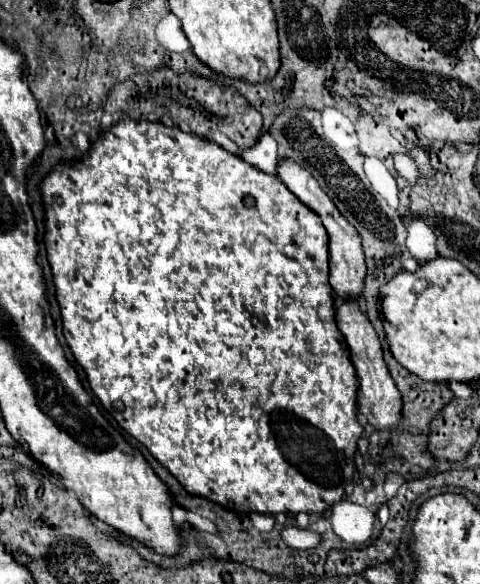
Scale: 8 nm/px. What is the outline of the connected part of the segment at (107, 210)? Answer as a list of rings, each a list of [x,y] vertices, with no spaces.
[[[128,116],[120,118],[116,124],[112,124],[108,130],[100,132],[98,140],[94,140],[90,144],[90,150],[74,162],[60,162],[52,168],[52,172],[40,182],[40,192],[42,192],[42,202],[44,202],[44,244],[48,250],[48,262],[52,268],[52,278],[54,278],[54,286],[56,286],[56,300],[60,304],[60,314],[64,320],[64,338],[76,358],[76,362],[84,368],[90,388],[94,390],[94,394],[98,396],[98,400],[102,402],[102,406],[116,418],[116,422],[130,434],[134,436],[138,442],[142,442],[150,454],[170,470],[170,474],[190,492],[190,494],[198,494],[204,496],[216,504],[220,504],[222,508],[230,508],[234,512],[264,512],[264,514],[278,514],[278,512],[290,512],[290,514],[298,514],[298,512],[306,512],[306,514],[324,514],[326,510],[330,510],[334,506],[334,502],[342,500],[346,494],[346,484],[354,478],[354,452],[356,452],[356,442],[362,436],[362,426],[356,420],[356,390],[358,390],[358,380],[356,380],[356,370],[352,368],[350,362],[350,352],[346,346],[344,336],[340,334],[336,320],[334,320],[334,298],[332,298],[332,288],[328,284],[328,234],[324,230],[324,226],[320,224],[320,218],[304,204],[300,204],[300,200],[296,200],[296,196],[292,196],[292,192],[288,192],[288,188],[278,180],[278,176],[274,174],[266,174],[258,168],[254,168],[252,164],[244,162],[240,156],[220,148],[218,144],[200,138],[192,132],[182,132],[180,128],[168,128],[160,122],[148,122],[148,120],[132,120]]]

